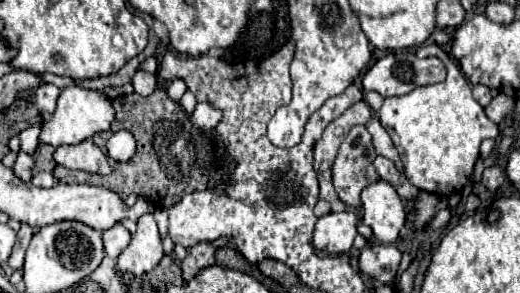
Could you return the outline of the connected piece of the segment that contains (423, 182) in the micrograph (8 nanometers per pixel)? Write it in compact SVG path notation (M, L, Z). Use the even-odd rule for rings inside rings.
M421 45L417 55L439 57L445 63L447 79L433 87L417 87L409 95L385 99L379 111L379 121L399 151L409 183L421 191L449 197L453 193L461 193L469 185L475 161L479 159L481 141L487 137L495 139L499 135L499 127L487 119L483 107L473 99L471 85L465 75L451 57L439 49L439 45Z

